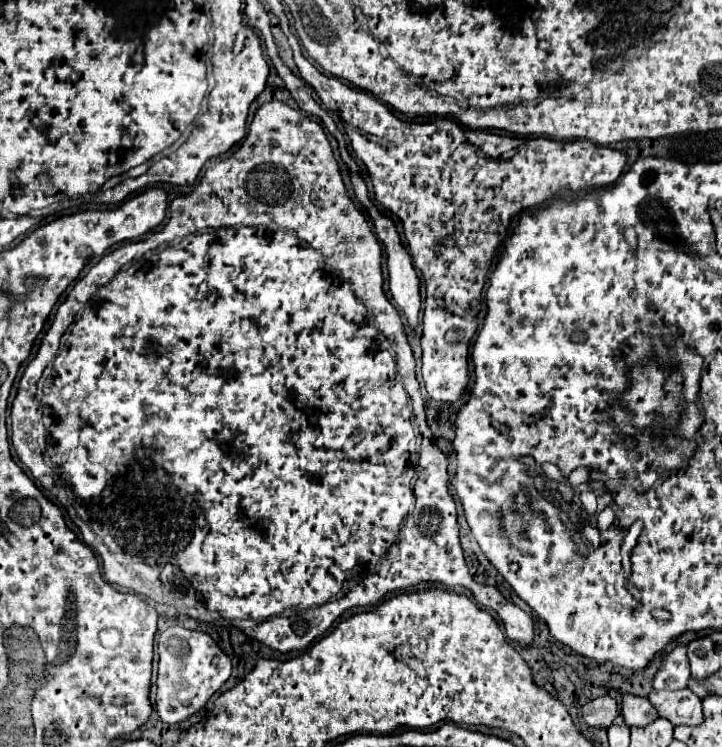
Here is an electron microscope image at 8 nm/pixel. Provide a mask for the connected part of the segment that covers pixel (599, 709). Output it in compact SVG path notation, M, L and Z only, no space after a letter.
M603 695L583 705L583 719L587 725L593 725L593 727L611 727L617 715L619 715L617 703L609 695Z

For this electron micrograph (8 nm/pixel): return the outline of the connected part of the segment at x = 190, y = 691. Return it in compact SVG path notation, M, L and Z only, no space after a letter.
M169 627L161 631L159 641L159 669L157 669L157 695L155 709L161 721L179 723L197 713L209 697L229 679L231 661L217 647L217 643L203 631L189 631L183 627Z

